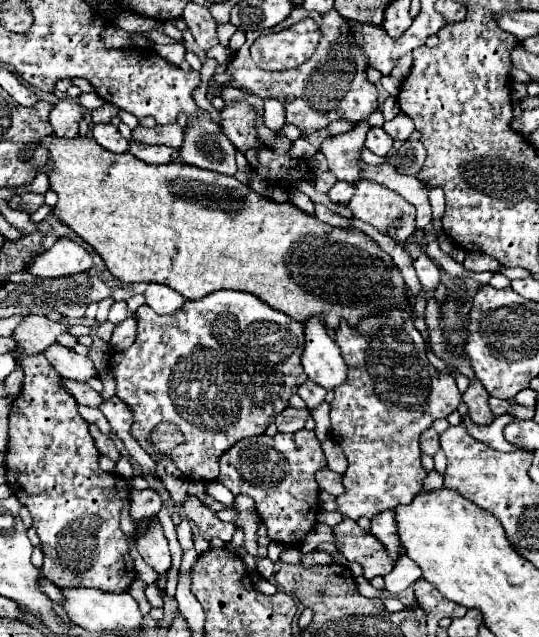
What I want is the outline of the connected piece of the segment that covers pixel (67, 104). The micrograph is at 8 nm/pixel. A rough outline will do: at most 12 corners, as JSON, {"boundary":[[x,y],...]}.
{"boundary":[[59,100],[49,122],[59,138],[77,138],[81,106]]}

